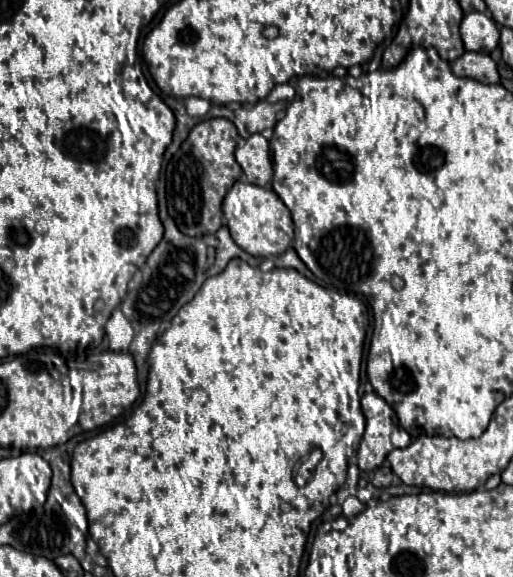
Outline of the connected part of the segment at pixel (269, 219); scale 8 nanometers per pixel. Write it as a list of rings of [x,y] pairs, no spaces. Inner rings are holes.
[[[237,181],[229,193],[223,199],[223,215],[227,217],[227,227],[231,231],[233,241],[245,249],[247,253],[251,253],[253,257],[269,257],[269,255],[281,255],[285,253],[285,249],[291,245],[293,241],[293,221],[289,215],[289,209],[281,203],[281,199],[277,197],[277,193],[269,187],[259,187],[247,181]]]

